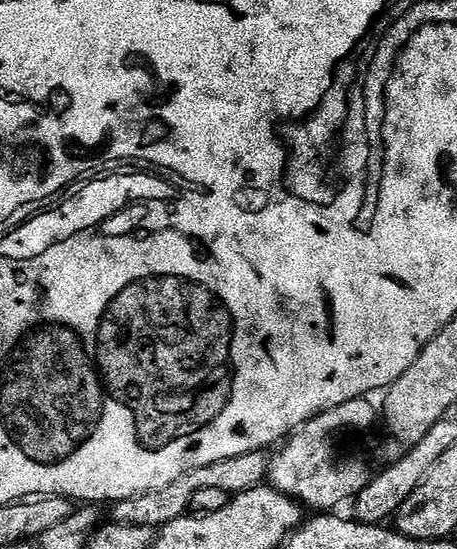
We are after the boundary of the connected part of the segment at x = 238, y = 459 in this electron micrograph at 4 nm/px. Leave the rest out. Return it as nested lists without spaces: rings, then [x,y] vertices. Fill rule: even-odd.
[[[263,450],[246,452],[242,456],[234,456],[230,460],[218,460],[214,464],[206,464],[206,468],[194,468],[194,472],[186,472],[186,476],[178,476],[174,484],[166,484],[166,488],[154,488],[150,492],[142,492],[138,496],[130,496],[126,500],[115,503],[111,507],[111,521],[117,526],[150,526],[161,528],[178,520],[183,514],[192,510],[192,501],[198,492],[205,488],[218,488],[229,496],[235,496],[252,490],[256,486],[268,482],[270,469],[269,455]]]

